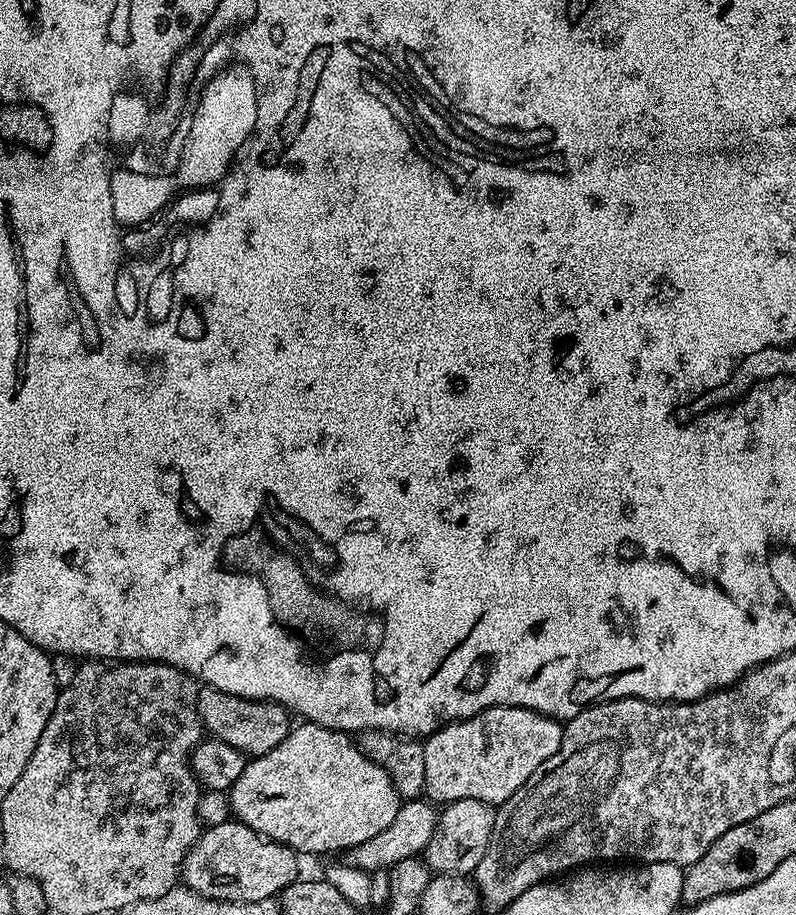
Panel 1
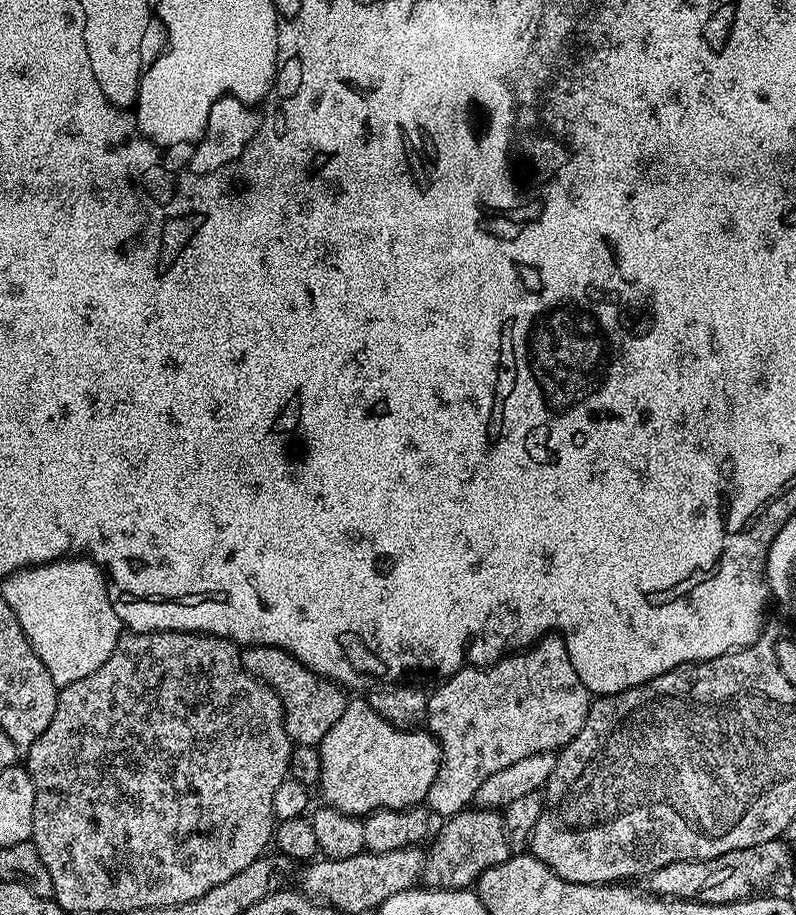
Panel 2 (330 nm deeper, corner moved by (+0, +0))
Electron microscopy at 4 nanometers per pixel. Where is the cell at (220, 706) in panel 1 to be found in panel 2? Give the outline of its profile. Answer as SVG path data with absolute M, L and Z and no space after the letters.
M250 644L240 648L240 657L242 658L242 666L247 672L251 672L261 684L272 688L274 694L278 694L284 711L286 734L292 739L293 745L319 745L320 740L326 738L326 730L330 730L330 726L334 726L334 722L338 722L338 718L342 718L342 710L346 710L349 701L349 697L344 696L345 689L334 681L325 680L323 676L310 671L305 664L298 662L298 658L294 658L294 654L290 654L278 646Z

